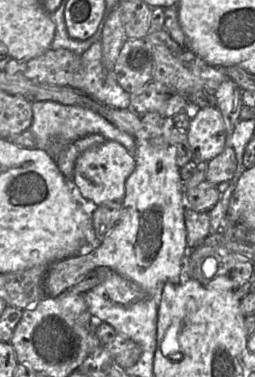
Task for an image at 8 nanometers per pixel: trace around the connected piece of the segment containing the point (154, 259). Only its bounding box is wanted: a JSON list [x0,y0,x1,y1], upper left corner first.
[44,112,189,297]

